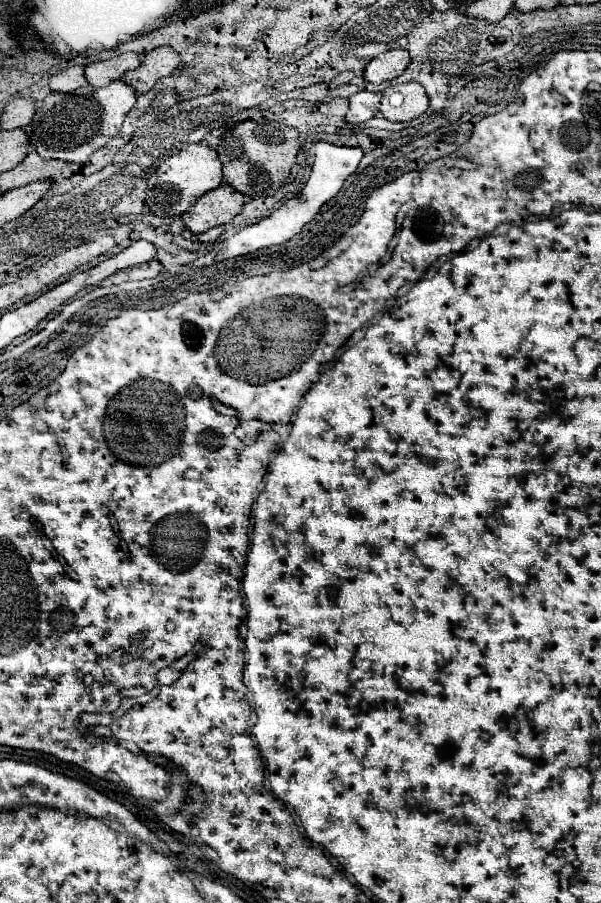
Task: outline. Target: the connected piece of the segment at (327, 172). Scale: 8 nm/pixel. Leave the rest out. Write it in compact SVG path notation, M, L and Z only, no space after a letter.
M324 141L316 143L316 157L314 157L312 173L310 173L308 181L304 183L302 191L298 195L294 195L292 199L284 201L280 205L280 209L272 211L268 217L256 221L252 225L242 225L242 229L232 227L232 243L236 243L236 257L248 255L258 249L272 247L272 245L282 245L288 239L292 239L294 235L298 235L302 231L302 227L314 219L314 215L320 211L320 207L342 189L346 177L356 171L360 159L362 159L360 147L336 147L336 145L324 143Z

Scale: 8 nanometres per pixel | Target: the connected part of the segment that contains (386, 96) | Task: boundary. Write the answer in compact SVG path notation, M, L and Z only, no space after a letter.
M404 83L382 91L380 113L388 121L406 123L420 117L428 109L428 97L422 85Z

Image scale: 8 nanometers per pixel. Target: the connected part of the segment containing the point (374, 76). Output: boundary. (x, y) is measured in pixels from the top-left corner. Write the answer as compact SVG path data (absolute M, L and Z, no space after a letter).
M404 49L386 51L366 65L364 79L368 83L386 83L386 81L402 75L402 71L406 67L408 67L408 53Z

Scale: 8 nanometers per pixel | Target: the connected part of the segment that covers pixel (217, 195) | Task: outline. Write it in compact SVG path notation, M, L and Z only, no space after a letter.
M222 183L218 189L200 197L184 215L184 223L192 233L204 233L212 227L226 225L232 221L244 205L244 195L238 193L228 183Z

